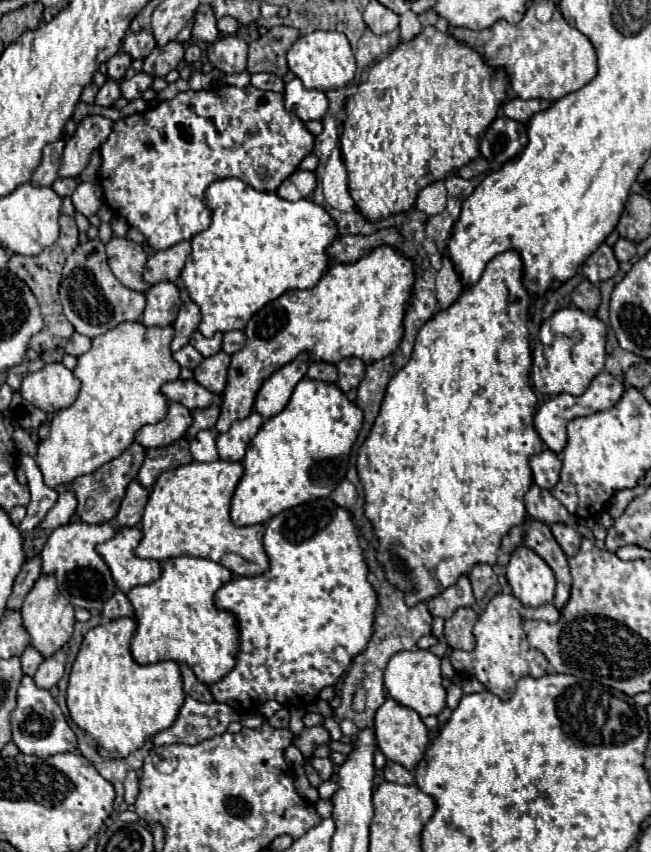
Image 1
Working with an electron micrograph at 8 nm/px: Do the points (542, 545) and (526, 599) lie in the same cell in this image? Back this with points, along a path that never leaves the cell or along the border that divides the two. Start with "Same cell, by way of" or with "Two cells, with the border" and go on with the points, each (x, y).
Two cells, with the border (524, 545), (536, 552), (554, 572), (556, 587), (553, 604)

